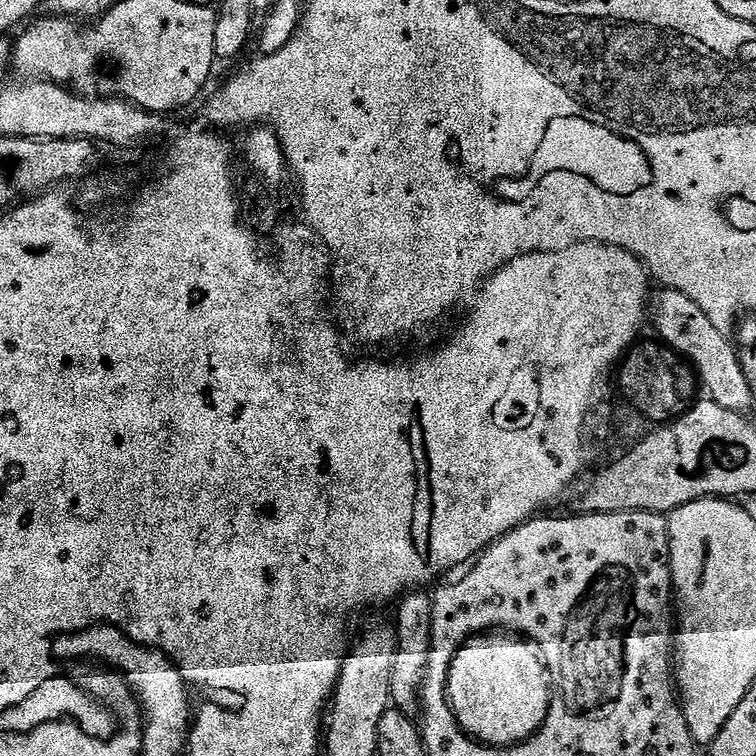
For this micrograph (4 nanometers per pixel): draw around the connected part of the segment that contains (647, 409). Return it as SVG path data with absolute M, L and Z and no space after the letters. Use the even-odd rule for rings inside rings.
M652 340L645 344L637 342L628 349L625 359L618 366L618 388L629 391L631 405L642 410L645 417L652 420L653 425L663 426L677 420L692 407L697 399L698 377L683 356L679 356L667 344Z

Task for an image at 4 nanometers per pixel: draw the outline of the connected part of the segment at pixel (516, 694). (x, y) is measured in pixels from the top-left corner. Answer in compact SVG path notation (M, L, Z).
M481 634L464 643L452 657L446 695L457 724L467 736L493 748L511 748L530 739L546 722L552 701L552 677L537 644L512 634Z

